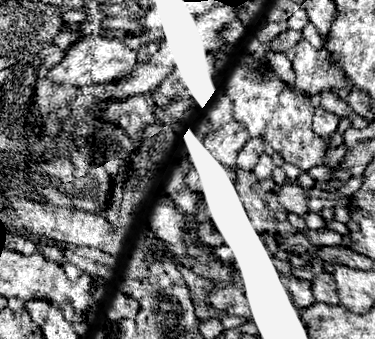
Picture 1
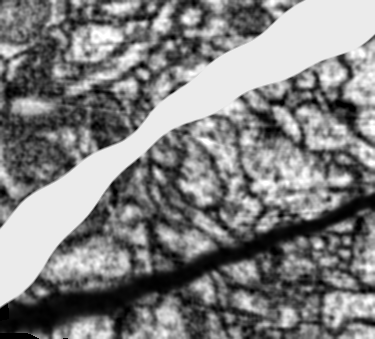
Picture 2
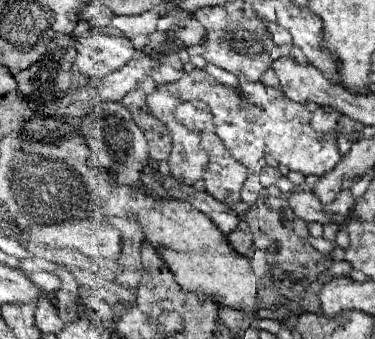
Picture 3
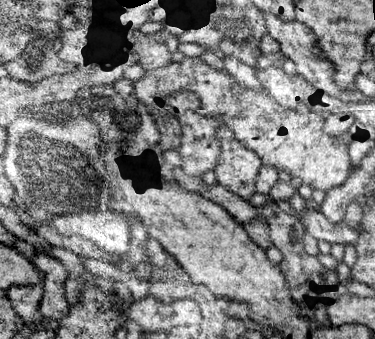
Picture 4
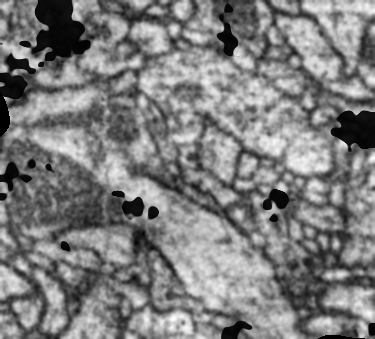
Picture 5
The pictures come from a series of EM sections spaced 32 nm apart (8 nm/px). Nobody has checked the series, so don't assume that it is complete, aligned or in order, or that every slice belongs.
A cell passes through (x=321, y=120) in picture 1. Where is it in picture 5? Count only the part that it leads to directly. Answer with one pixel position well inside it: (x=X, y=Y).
(x=323, y=115)

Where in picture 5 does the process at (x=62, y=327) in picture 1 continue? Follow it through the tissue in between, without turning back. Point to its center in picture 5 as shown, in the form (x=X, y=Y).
(x=29, y=309)

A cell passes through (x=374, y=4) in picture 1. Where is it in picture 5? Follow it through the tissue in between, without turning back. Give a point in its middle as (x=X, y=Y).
(x=344, y=4)

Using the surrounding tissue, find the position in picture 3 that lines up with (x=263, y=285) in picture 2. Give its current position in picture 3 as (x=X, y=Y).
(x=262, y=276)

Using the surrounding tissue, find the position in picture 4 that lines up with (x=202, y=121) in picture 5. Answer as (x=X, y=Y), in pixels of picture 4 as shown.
(x=220, y=135)

